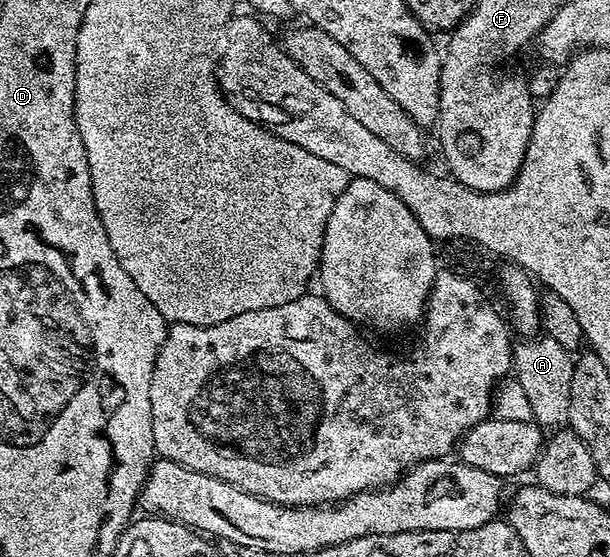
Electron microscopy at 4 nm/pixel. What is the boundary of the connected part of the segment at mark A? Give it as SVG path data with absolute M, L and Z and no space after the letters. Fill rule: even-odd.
M544 335L520 343L523 344L518 344L512 352L512 370L515 381L521 385L527 397L534 422L547 429L564 426L569 415L570 382L574 363L572 354L562 349L557 341Z

